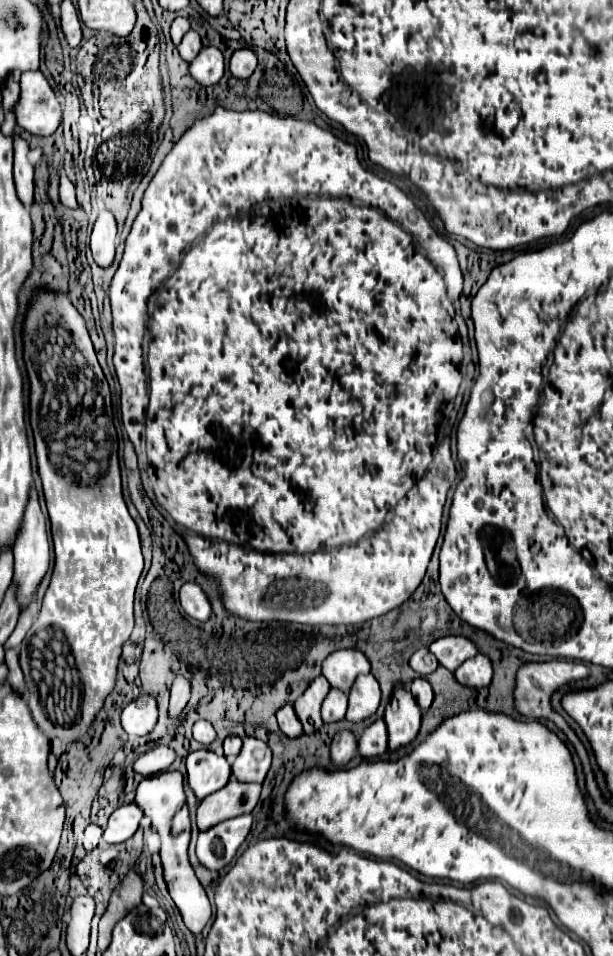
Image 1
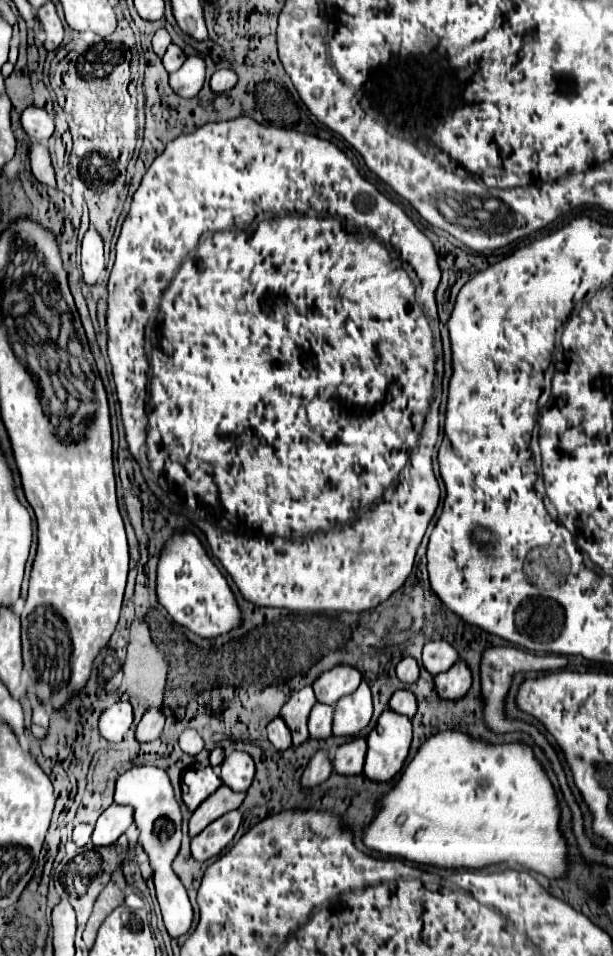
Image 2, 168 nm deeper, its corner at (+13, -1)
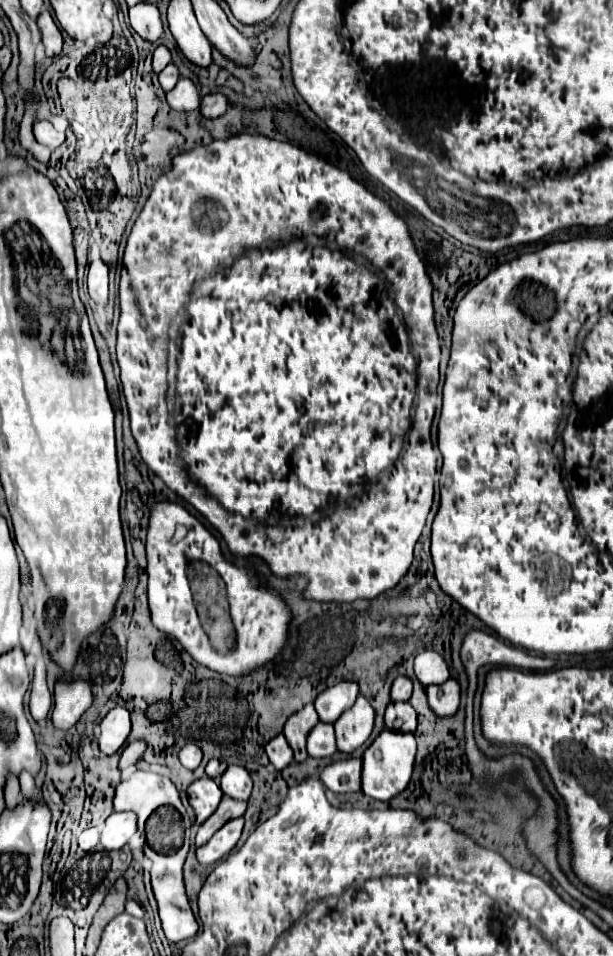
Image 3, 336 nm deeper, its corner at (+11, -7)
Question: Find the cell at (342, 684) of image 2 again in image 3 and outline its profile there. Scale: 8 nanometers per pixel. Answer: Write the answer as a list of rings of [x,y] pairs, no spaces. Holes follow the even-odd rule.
[[[343,680],[335,686],[329,686],[315,698],[315,710],[323,722],[335,722],[343,710],[355,704],[357,694],[359,694],[357,682]]]

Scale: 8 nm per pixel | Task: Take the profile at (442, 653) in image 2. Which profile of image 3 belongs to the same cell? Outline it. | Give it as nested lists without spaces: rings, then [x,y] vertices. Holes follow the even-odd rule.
[[[421,652],[415,658],[415,674],[423,686],[443,684],[449,678],[449,666],[437,652]]]

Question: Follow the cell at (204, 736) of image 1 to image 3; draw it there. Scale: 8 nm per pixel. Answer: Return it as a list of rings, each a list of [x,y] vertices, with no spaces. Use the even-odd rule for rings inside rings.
[[[185,744],[179,752],[181,764],[189,770],[195,770],[201,764],[201,758],[203,758],[203,754],[201,754],[201,748],[197,744]]]

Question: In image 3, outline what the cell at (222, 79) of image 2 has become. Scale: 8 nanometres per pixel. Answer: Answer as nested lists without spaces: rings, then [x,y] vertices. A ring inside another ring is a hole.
[[[213,92],[213,94],[207,94],[201,98],[201,114],[207,118],[217,118],[217,116],[225,114],[227,108],[229,108],[229,100],[221,92]]]

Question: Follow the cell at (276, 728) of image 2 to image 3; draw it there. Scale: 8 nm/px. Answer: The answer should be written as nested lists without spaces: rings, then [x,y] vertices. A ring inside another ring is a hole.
[[[277,734],[265,748],[271,764],[277,768],[277,770],[283,770],[287,764],[293,762],[293,752],[291,752],[291,746],[287,744],[285,736],[283,734]]]

